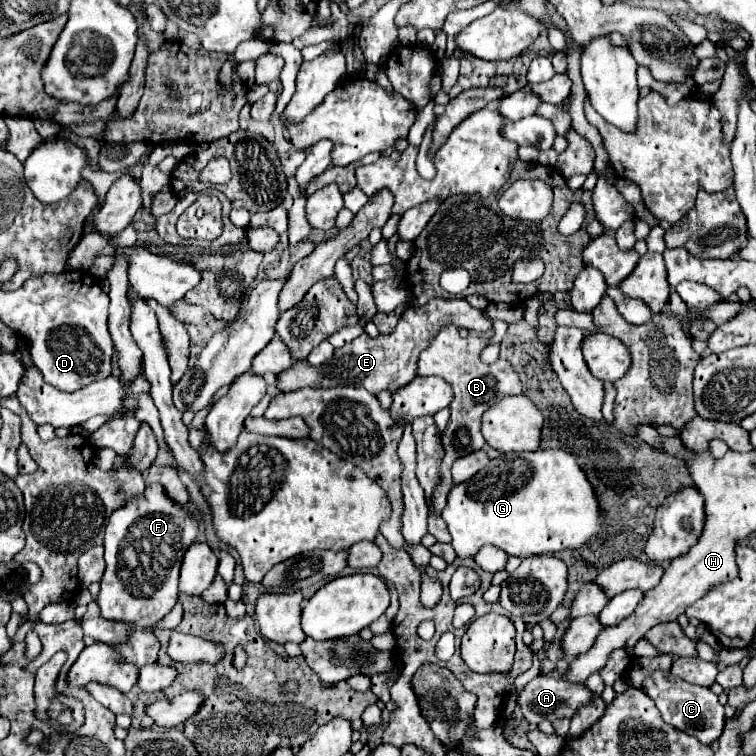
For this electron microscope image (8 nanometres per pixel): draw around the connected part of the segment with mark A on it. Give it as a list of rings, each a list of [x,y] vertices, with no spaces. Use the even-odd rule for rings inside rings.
[[[536,676],[518,698],[522,714],[532,722],[552,722],[558,718],[572,718],[594,692],[586,684],[568,684],[562,678]]]

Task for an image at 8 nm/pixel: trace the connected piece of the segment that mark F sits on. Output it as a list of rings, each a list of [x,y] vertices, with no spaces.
[[[152,484],[146,486],[140,496],[132,496],[120,506],[116,512],[112,512],[108,526],[106,526],[106,538],[104,538],[104,558],[106,558],[106,572],[100,582],[100,594],[93,597],[85,589],[80,590],[75,596],[75,602],[78,605],[87,606],[90,602],[98,602],[102,616],[110,620],[124,620],[132,622],[132,636],[126,644],[118,644],[118,654],[124,662],[132,662],[138,668],[144,664],[150,664],[156,660],[160,642],[156,640],[154,632],[148,630],[148,626],[154,626],[158,620],[162,620],[176,604],[178,598],[178,576],[180,576],[180,564],[184,558],[184,552],[190,548],[190,544],[196,542],[198,536],[198,520],[194,514],[190,514],[186,508],[176,504],[164,488]]]

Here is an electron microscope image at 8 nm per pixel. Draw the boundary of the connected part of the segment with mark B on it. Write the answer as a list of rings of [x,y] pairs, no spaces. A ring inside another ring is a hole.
[[[442,328],[436,334],[436,340],[432,340],[432,344],[424,352],[420,352],[416,374],[418,376],[440,376],[454,390],[454,400],[450,402],[452,416],[450,416],[446,430],[442,432],[442,446],[444,446],[446,454],[442,460],[440,472],[444,476],[444,482],[440,488],[436,488],[436,492],[432,496],[432,504],[434,504],[436,512],[442,512],[442,508],[446,506],[446,496],[454,486],[452,478],[450,478],[452,462],[462,456],[468,456],[470,452],[482,450],[482,446],[486,444],[486,440],[480,432],[482,414],[488,408],[492,408],[492,404],[496,404],[496,400],[502,400],[504,396],[522,394],[522,382],[506,360],[496,360],[494,364],[484,364],[480,360],[480,352],[484,346],[486,346],[484,340],[478,336],[470,334],[468,338],[460,338],[458,328]],[[454,364],[458,364],[458,370],[452,370]]]

